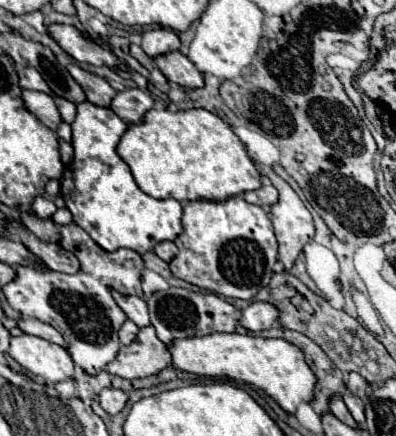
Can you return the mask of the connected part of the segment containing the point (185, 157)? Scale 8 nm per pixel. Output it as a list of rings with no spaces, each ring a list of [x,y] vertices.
[[[165,108],[149,110],[143,124],[129,126],[117,152],[131,168],[137,186],[153,198],[223,202],[231,196],[259,190],[263,184],[245,144],[235,136],[231,126],[213,112],[201,108],[179,112]]]

